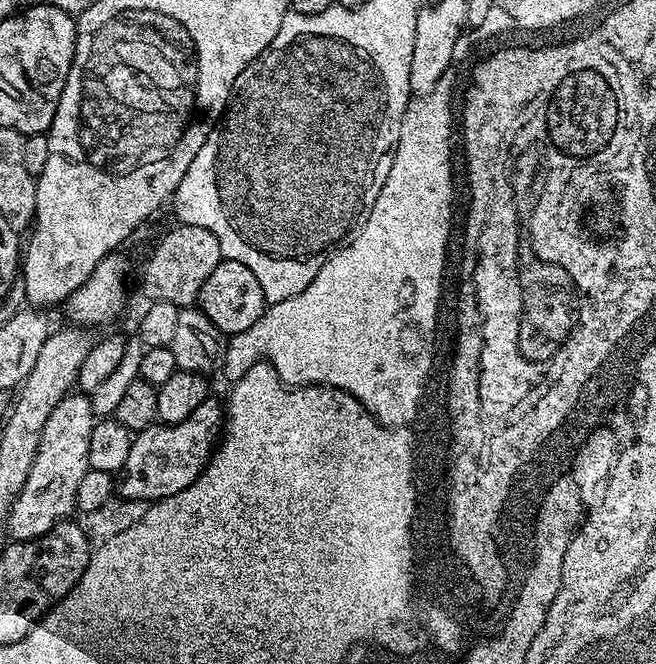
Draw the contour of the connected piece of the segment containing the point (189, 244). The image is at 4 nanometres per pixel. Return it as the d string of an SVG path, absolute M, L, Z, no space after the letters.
M177 223L156 244L156 249L148 256L148 262L144 266L144 292L152 302L170 302L175 308L190 308L199 301L202 285L206 278L214 274L214 266L218 266L222 259L220 254L220 243L210 230L202 226L190 226L189 224Z

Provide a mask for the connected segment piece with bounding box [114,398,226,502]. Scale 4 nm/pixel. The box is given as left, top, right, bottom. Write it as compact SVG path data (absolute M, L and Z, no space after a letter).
M209 398L186 418L177 424L154 423L135 433L130 454L123 468L118 473L114 484L117 497L124 500L144 500L155 502L170 494L178 494L178 490L186 490L202 474L208 465L208 459L218 444L226 419L226 408L215 398Z

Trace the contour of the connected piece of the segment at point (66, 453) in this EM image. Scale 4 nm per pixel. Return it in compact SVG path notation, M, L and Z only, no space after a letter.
M69 394L64 397L58 406L54 406L54 414L46 418L46 426L42 430L42 438L38 446L38 454L34 458L34 466L30 466L30 474L14 502L8 515L8 534L13 541L33 540L46 534L55 524L69 519L76 508L76 495L82 478L88 472L88 459L90 458L90 434L94 430L98 419L92 410L91 399L87 395Z

